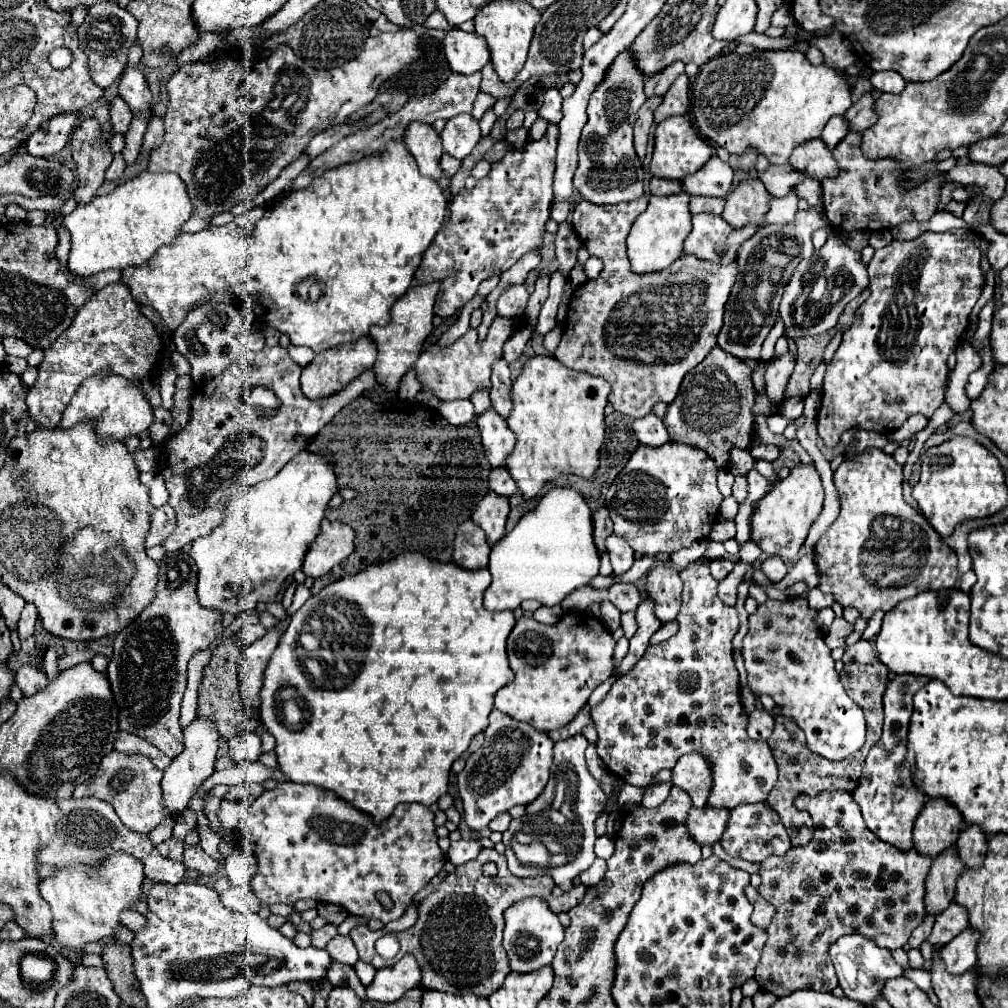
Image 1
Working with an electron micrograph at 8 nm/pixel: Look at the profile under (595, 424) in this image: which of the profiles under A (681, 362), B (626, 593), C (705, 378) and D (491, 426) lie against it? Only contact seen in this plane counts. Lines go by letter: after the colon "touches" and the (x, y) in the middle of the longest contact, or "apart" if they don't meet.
A: touches (587, 373)
B: apart
C: apart
D: touches (515, 440)

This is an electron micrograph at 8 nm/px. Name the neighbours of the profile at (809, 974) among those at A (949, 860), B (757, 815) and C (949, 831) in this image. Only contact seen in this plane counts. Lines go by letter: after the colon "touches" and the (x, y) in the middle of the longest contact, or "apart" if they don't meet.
A: touches (924, 886)
B: touches (776, 854)
C: touches (922, 853)

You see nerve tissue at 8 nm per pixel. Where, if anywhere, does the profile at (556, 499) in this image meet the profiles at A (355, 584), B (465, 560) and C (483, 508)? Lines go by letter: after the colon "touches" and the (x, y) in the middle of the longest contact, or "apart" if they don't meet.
A: touches (484, 593)
B: touches (489, 556)
C: touches (499, 538)

